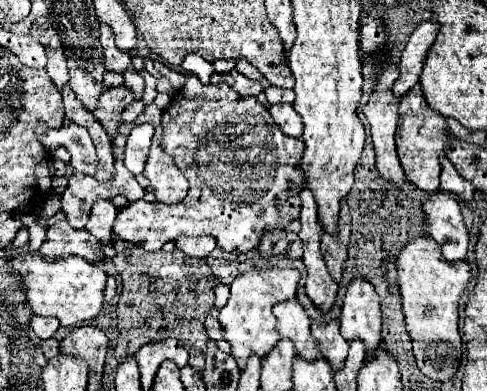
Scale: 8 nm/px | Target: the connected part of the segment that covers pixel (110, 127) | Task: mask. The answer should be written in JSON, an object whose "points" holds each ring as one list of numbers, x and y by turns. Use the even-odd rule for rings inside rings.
{"points":[[117,85,117,87,107,87,99,99,97,109,93,111,95,119,105,127,109,137,113,139,117,133,117,125,121,125,121,111,135,101,135,95,129,87]]}

